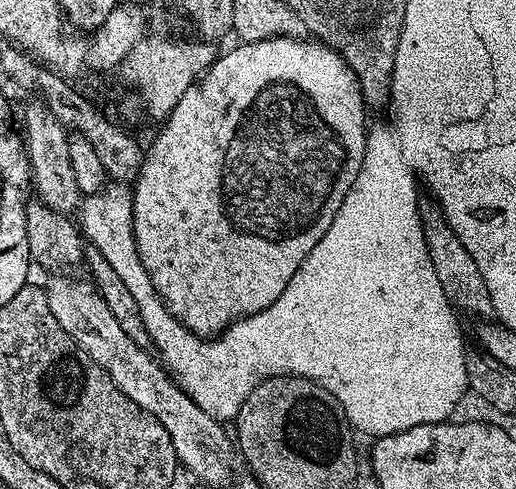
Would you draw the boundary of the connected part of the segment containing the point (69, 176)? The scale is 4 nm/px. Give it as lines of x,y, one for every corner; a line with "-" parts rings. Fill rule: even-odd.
49,109
31,111
27,115
27,135
25,146
31,162
33,185
39,189
38,198
49,209
60,213
71,213
81,203
81,194
77,185
76,174
73,173
73,163
69,159
71,139
67,135
68,128

